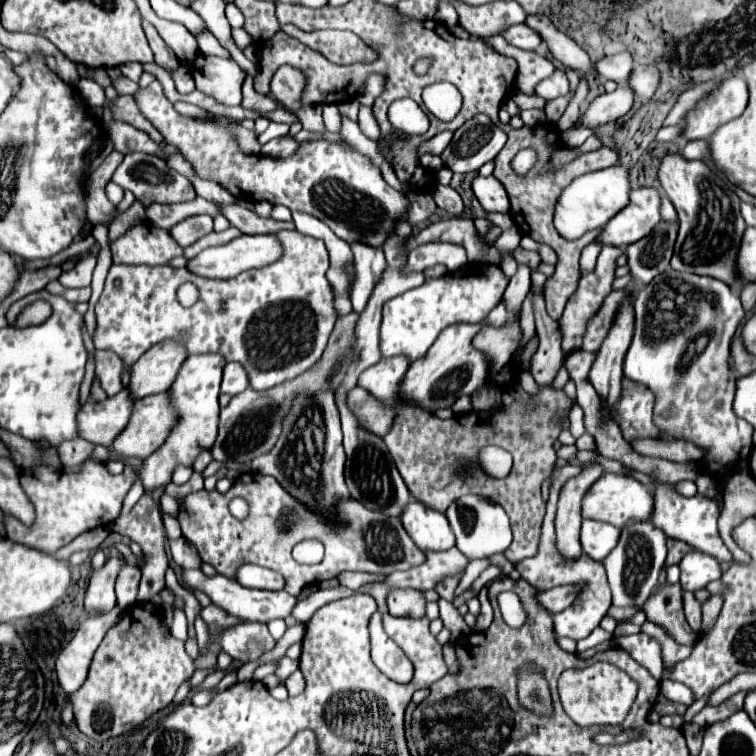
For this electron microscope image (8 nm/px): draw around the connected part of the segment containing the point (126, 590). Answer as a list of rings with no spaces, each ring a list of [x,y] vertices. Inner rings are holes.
[[[127,565],[127,567],[123,567],[123,569],[119,571],[117,585],[115,585],[117,605],[119,605],[119,607],[129,607],[129,605],[135,603],[139,579],[141,579],[141,571],[139,571],[137,567]]]

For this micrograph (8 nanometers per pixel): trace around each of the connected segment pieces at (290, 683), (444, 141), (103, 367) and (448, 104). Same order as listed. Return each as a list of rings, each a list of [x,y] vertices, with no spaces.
[[[295,671],[295,673],[285,681],[285,687],[287,687],[289,695],[299,695],[299,693],[305,689],[305,679],[303,679],[301,671]]]
[[[443,131],[443,133],[435,135],[433,139],[429,139],[427,143],[423,143],[423,145],[421,145],[421,149],[419,149],[419,153],[431,151],[431,153],[439,155],[441,151],[445,151],[445,147],[451,143],[451,139],[453,139],[453,131]]]
[[[97,349],[95,351],[95,373],[99,375],[99,381],[101,381],[101,387],[107,395],[115,395],[117,391],[123,389],[123,383],[121,383],[121,375],[123,375],[123,363],[121,363],[121,357],[115,355],[113,351],[101,351]]]
[[[433,83],[423,89],[425,107],[441,121],[451,121],[461,109],[461,93],[451,83]]]

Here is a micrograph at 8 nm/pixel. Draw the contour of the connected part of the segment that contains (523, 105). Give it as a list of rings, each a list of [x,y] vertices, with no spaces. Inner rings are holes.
[[[517,91],[512,96],[512,99],[521,109],[521,111],[532,108],[544,109],[547,103],[543,98],[539,96],[528,96],[522,93],[521,91]]]

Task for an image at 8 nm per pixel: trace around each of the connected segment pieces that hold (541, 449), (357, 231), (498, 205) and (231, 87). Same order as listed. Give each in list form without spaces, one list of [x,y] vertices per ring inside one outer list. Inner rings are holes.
[[[521,385],[511,387],[509,393],[521,399],[521,403],[503,407],[499,413],[467,413],[453,419],[439,419],[419,407],[403,405],[397,409],[391,431],[383,437],[383,441],[413,499],[419,503],[427,503],[427,507],[441,513],[445,513],[455,499],[467,493],[499,503],[507,511],[513,529],[513,543],[505,551],[505,557],[511,563],[519,563],[521,559],[537,553],[541,523],[545,517],[541,483],[553,471],[551,467],[557,459],[553,443],[561,433],[561,417],[567,415],[571,401],[567,399],[565,391],[555,391],[549,385],[543,385],[535,397],[525,395]],[[529,399],[537,403],[535,409],[525,407]],[[485,445],[503,447],[513,455],[513,469],[505,479],[491,479],[479,467],[477,453]]]
[[[153,81],[149,87],[139,89],[135,95],[135,103],[141,111],[141,115],[153,123],[153,127],[163,135],[165,143],[171,147],[179,147],[183,157],[193,165],[195,175],[201,179],[209,179],[219,183],[223,189],[227,189],[235,199],[243,197],[245,201],[257,203],[257,201],[269,201],[273,205],[285,205],[291,211],[307,211],[309,215],[321,219],[339,239],[345,239],[347,243],[359,241],[371,247],[381,247],[385,237],[395,229],[397,219],[405,217],[405,211],[409,207],[409,201],[405,195],[397,193],[393,187],[389,187],[381,175],[381,169],[363,153],[355,151],[349,143],[333,143],[327,139],[313,139],[313,141],[301,141],[299,149],[285,159],[273,159],[267,155],[247,155],[239,149],[239,145],[233,141],[230,132],[226,131],[226,124],[240,125],[239,121],[227,117],[214,116],[215,121],[193,121],[177,115],[173,109],[173,103],[163,95],[163,89],[157,81]]]
[[[477,177],[473,181],[473,191],[479,199],[479,203],[483,205],[485,211],[501,211],[507,213],[509,211],[509,197],[505,187],[499,183],[497,177]]]
[[[197,55],[193,65],[193,79],[201,93],[211,95],[219,103],[231,106],[241,104],[241,85],[245,81],[245,73],[235,61]]]

